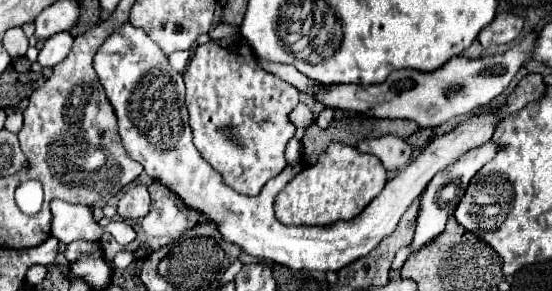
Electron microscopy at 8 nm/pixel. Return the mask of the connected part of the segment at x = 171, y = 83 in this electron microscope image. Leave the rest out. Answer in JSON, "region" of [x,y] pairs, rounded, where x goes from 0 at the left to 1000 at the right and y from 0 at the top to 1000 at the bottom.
{"region":[[[234,76],[212,96],[190,151],[179,158],[168,199],[168,234],[197,357],[208,378],[223,509],[259,570],[263,598],[299,632],[332,687],[335,708],[371,735],[375,756],[393,777],[408,832],[429,838],[451,880],[513,907],[527,928],[553,921],[607,935],[672,866],[716,790],[723,749],[770,653],[781,612],[846,515],[889,481],[897,433],[904,426],[904,385],[897,385],[897,371],[875,371],[835,419],[821,454],[792,467],[741,570],[697,632],[694,660],[647,749],[632,763],[614,756],[603,777],[516,777],[498,749],[495,694],[509,646],[516,646],[516,632],[549,584],[545,557],[520,564],[516,584],[498,605],[462,680],[447,680],[411,646],[397,591],[389,591],[350,502],[328,247],[306,227],[303,186],[295,186],[295,172],[255,96],[245,96]]]}

